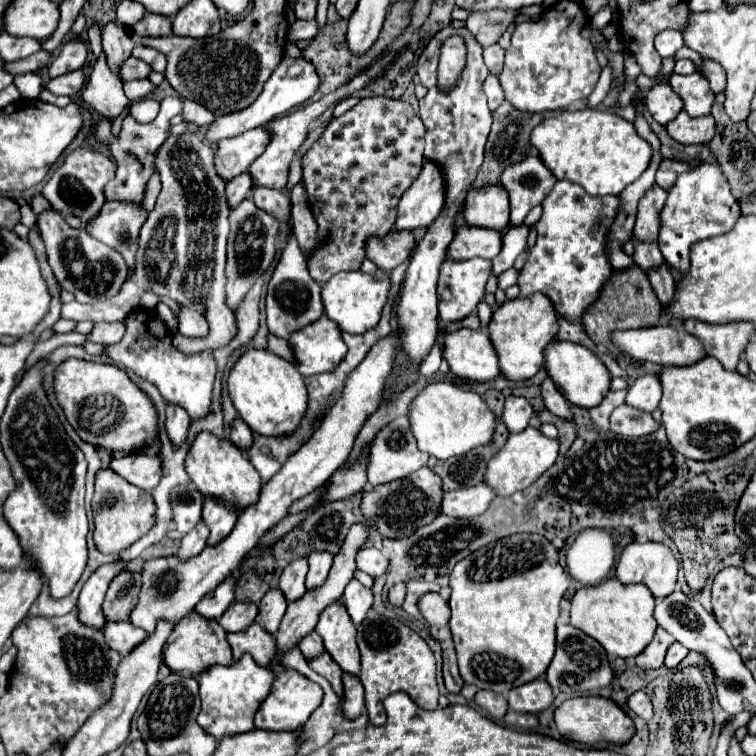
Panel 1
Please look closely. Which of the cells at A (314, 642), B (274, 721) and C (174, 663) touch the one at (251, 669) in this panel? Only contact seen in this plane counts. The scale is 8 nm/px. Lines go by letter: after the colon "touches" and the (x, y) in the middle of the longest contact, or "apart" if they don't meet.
A: apart
B: touches (264, 699)
C: touches (216, 665)

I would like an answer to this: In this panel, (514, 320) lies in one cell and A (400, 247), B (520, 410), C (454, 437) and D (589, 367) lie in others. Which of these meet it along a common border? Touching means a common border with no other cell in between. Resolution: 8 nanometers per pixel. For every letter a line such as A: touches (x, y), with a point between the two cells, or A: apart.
A: apart
B: apart
C: apart
D: touches (544, 351)

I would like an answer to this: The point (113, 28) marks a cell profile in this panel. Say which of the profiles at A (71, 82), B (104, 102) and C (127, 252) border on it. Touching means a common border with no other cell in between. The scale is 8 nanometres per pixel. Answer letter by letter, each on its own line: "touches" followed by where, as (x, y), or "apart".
A: apart
B: touches (107, 63)
C: apart

